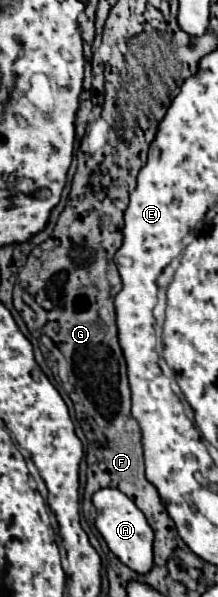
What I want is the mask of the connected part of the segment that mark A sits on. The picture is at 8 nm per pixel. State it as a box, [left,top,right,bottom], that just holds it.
[93,488,153,572]

